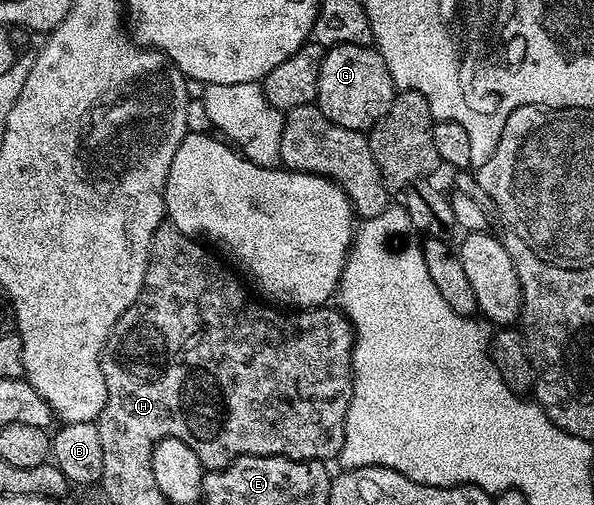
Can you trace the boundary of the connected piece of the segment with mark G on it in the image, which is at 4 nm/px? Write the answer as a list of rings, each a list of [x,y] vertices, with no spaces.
[[[343,45],[330,47],[323,57],[323,69],[319,69],[319,89],[315,105],[335,125],[343,125],[343,129],[355,129],[362,133],[372,131],[373,127],[391,109],[391,101],[395,94],[393,78],[387,69],[387,61],[378,53],[376,46]]]

